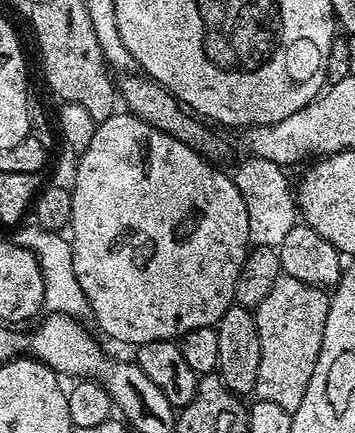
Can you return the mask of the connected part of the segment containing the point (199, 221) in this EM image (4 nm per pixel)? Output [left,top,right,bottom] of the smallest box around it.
[70,112,250,348]

